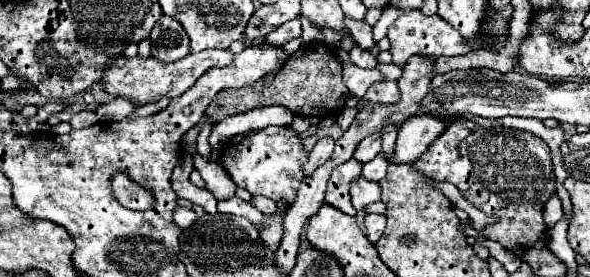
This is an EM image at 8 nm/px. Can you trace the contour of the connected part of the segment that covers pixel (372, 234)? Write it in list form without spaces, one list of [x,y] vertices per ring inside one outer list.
[[[370,213],[364,217],[364,227],[366,227],[366,237],[376,245],[378,239],[382,237],[382,231],[386,227],[386,217]]]

